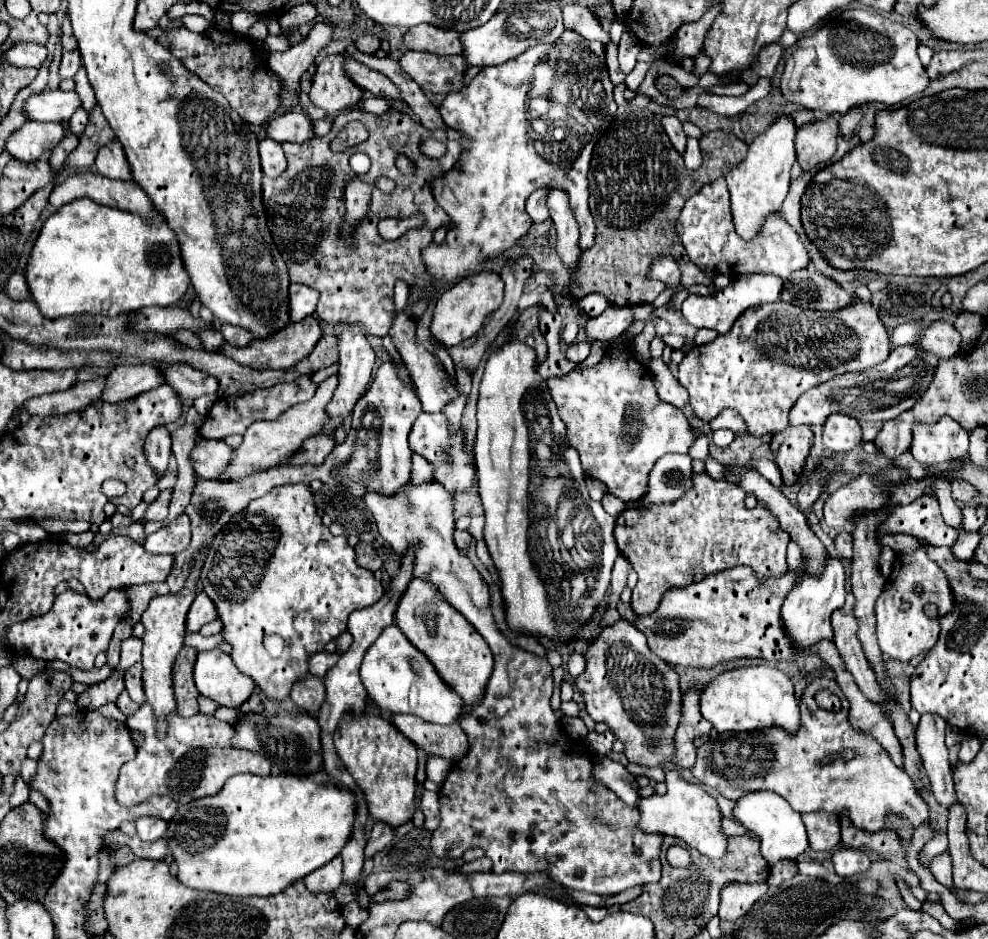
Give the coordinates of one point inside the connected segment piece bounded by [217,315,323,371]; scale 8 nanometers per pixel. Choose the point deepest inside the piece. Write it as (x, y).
(283, 349)

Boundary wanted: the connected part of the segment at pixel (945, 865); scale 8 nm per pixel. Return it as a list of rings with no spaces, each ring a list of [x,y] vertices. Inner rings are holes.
[[[945,851],[941,855],[937,855],[931,863],[929,863],[929,871],[935,875],[935,879],[945,885],[945,887],[953,887],[953,879],[951,879],[951,871],[953,871],[953,865],[951,865],[951,855]]]

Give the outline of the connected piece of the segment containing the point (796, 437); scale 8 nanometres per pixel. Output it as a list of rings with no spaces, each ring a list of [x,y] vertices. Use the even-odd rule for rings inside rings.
[[[807,425],[787,427],[785,431],[773,435],[771,453],[775,455],[775,463],[781,469],[785,485],[793,485],[799,479],[811,445],[813,431]]]

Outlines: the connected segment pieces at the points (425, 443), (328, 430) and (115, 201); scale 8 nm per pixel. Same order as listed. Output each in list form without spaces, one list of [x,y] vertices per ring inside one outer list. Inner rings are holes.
[[[421,413],[411,429],[409,445],[413,453],[423,455],[433,465],[433,479],[441,483],[449,493],[469,493],[473,485],[476,466],[471,461],[467,451],[463,450],[465,430],[461,425],[456,433],[449,431],[449,423],[445,413]]]
[[[343,327],[341,335],[339,335],[339,349],[341,349],[341,359],[339,359],[339,385],[331,397],[331,401],[327,403],[325,407],[325,413],[327,413],[327,421],[321,429],[323,435],[333,435],[337,427],[345,425],[345,419],[351,415],[357,399],[365,393],[369,381],[371,381],[371,373],[373,373],[373,367],[375,367],[375,353],[369,345],[369,341],[365,339],[365,331],[361,327]]]
[[[97,171],[95,173],[75,173],[75,175],[67,177],[63,183],[55,185],[53,193],[49,195],[49,205],[59,209],[59,207],[63,207],[69,201],[79,199],[79,197],[89,197],[89,199],[101,203],[101,205],[111,205],[111,207],[117,207],[117,209],[123,209],[123,211],[129,211],[129,213],[137,213],[137,215],[151,215],[153,213],[153,203],[149,201],[147,193],[135,181],[109,179],[109,177],[99,175]]]

